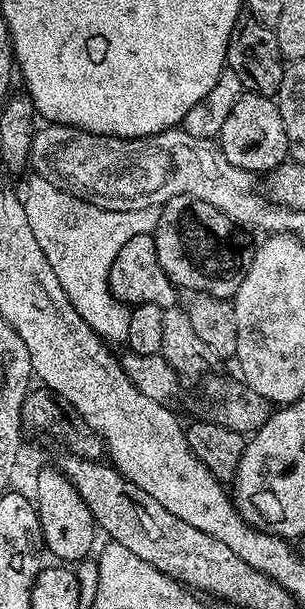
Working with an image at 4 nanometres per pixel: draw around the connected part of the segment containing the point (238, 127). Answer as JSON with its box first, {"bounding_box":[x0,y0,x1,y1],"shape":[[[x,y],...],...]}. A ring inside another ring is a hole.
{"bounding_box":[219,91,289,175],"shape":[[[258,91],[242,92],[239,103],[231,107],[231,115],[227,115],[223,122],[219,144],[231,167],[239,167],[254,175],[267,175],[279,167],[289,157],[289,144],[287,131],[283,131],[283,115],[279,115],[276,100]]]}

